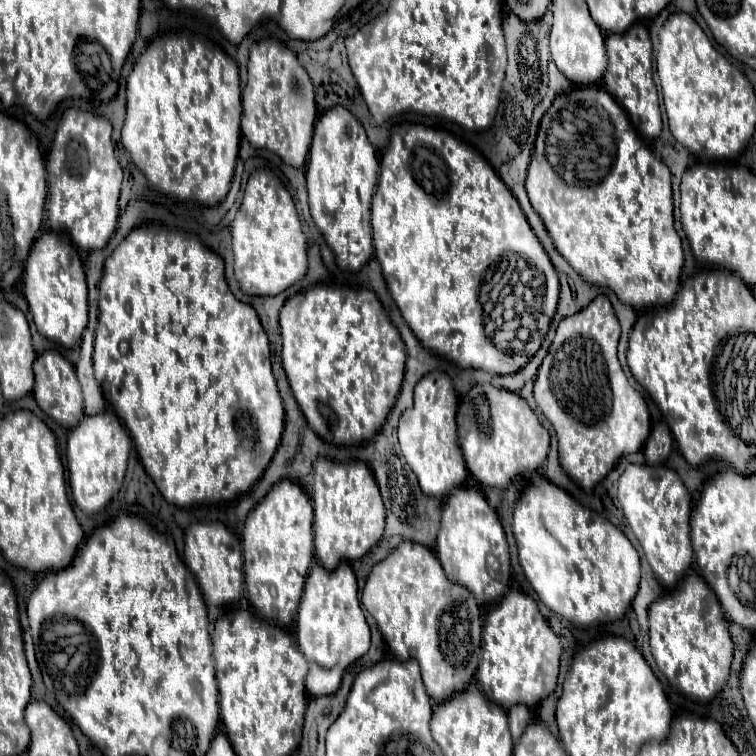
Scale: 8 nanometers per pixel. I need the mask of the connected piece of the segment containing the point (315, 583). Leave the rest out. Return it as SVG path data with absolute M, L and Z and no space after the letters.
M318 562L310 566L298 610L296 640L308 662L306 690L314 696L334 694L344 670L370 650L370 628L360 608L356 576L348 562L340 562L336 570L326 570Z

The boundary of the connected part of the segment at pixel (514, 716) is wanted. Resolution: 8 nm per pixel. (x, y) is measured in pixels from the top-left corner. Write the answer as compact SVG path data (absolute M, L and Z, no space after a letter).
M512 706L508 710L508 716L510 716L510 732L512 732L512 738L514 742L518 742L518 738L522 736L524 728L528 726L532 714L530 714L530 708L528 706Z

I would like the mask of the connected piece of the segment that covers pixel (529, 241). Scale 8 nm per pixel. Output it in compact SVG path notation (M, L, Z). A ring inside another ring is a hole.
M418 124L396 126L382 156L378 188L372 198L372 236L388 290L406 324L428 350L446 356L462 368L486 370L492 374L512 374L528 362L530 354L526 350L518 353L500 350L487 338L483 306L478 300L478 289L482 286L486 266L494 266L502 254L522 254L522 258L530 258L530 262L542 270L546 278L542 324L548 324L556 312L560 284L548 254L530 230L518 200L510 194L510 188L498 178L482 154L466 144L460 144L444 130Z

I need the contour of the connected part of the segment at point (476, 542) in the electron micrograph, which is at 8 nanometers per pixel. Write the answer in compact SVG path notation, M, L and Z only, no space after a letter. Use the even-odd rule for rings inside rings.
M456 488L442 506L442 520L436 544L438 558L446 576L452 582L466 586L478 602L496 602L506 592L510 580L510 556L504 528L486 502L486 498L474 488Z

